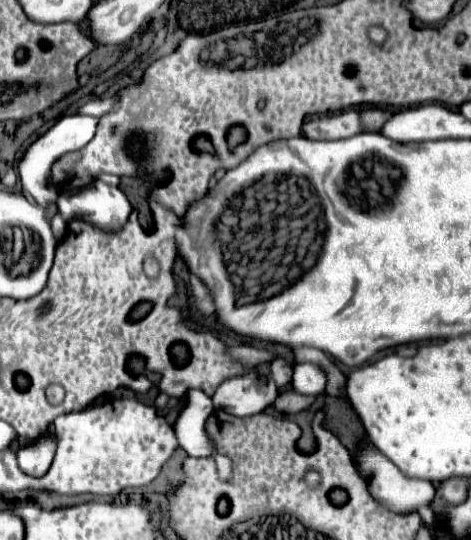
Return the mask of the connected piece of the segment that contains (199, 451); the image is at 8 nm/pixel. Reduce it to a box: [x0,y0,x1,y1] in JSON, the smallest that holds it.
[175,390,217,458]

